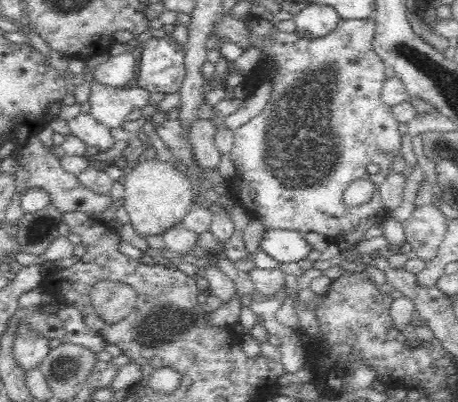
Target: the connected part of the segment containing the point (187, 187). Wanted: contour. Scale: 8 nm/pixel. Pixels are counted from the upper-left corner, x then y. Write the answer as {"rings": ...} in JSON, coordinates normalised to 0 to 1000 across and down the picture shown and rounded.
{"rings":[[[319,393],[275,425],[266,455],[266,515],[279,530],[282,555],[295,570],[295,580],[321,595],[334,585],[349,585],[367,565],[397,552],[424,507],[424,460],[413,438],[380,403]]]}

